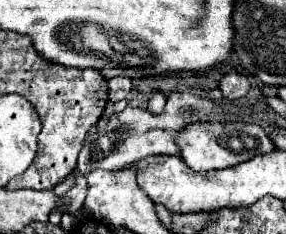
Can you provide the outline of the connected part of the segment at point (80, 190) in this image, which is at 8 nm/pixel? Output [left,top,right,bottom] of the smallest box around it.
[66,173,86,215]

